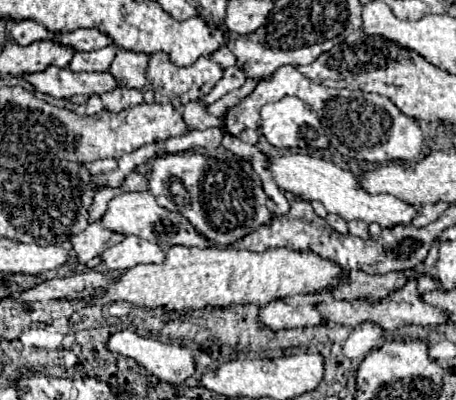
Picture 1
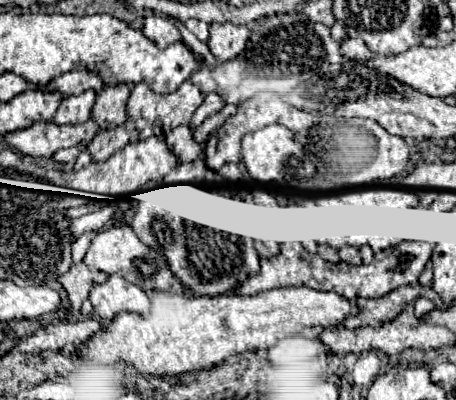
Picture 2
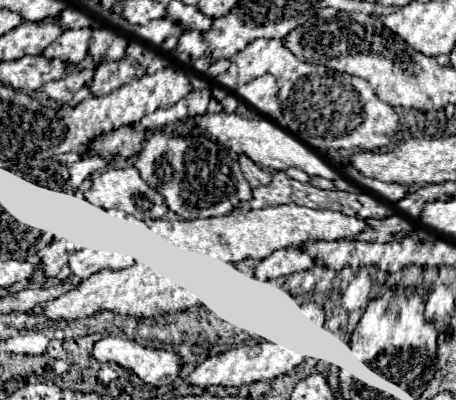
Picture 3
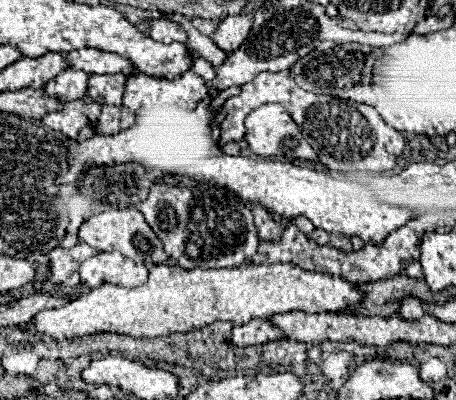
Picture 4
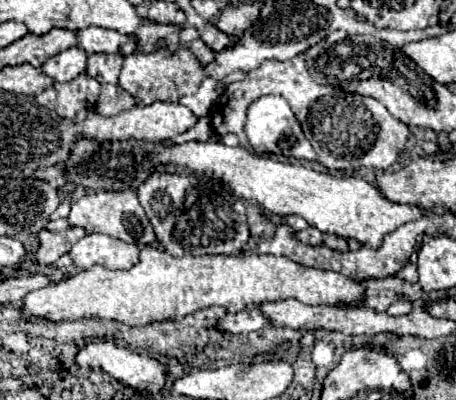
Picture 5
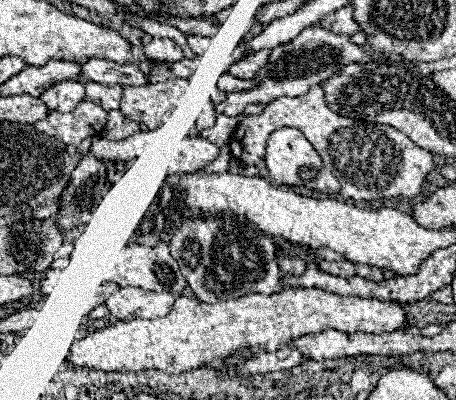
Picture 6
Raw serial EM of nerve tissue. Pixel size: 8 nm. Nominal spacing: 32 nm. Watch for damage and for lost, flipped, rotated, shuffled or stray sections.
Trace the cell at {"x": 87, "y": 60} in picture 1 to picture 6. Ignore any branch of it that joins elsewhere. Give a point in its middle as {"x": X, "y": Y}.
{"x": 63, "y": 98}

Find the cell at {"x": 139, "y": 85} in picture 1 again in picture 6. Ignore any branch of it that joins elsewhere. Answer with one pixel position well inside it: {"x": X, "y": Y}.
{"x": 107, "y": 96}

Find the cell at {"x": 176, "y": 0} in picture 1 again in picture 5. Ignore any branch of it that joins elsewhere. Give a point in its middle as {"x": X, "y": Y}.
{"x": 162, "y": 12}

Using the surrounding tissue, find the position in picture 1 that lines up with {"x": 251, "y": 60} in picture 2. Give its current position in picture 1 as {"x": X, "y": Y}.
{"x": 272, "y": 34}

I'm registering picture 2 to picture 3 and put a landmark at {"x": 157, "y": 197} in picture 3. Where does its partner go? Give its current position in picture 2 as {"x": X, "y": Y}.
{"x": 158, "y": 263}

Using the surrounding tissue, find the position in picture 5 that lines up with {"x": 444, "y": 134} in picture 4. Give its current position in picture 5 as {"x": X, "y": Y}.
{"x": 449, "y": 128}

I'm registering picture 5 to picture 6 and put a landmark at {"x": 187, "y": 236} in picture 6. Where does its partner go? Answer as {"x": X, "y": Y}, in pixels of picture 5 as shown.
{"x": 158, "y": 190}

